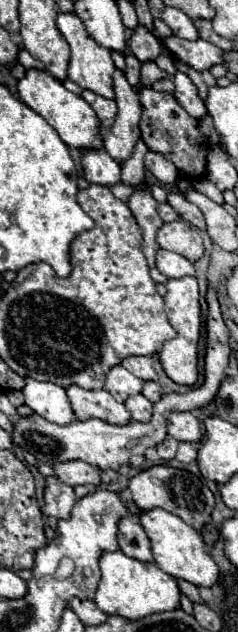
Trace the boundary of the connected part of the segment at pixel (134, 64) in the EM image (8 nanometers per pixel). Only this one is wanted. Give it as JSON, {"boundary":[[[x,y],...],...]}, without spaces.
{"boundary":[[[128,55],[126,57],[126,79],[130,85],[138,87],[140,85],[140,61],[136,61],[134,55]]]}

